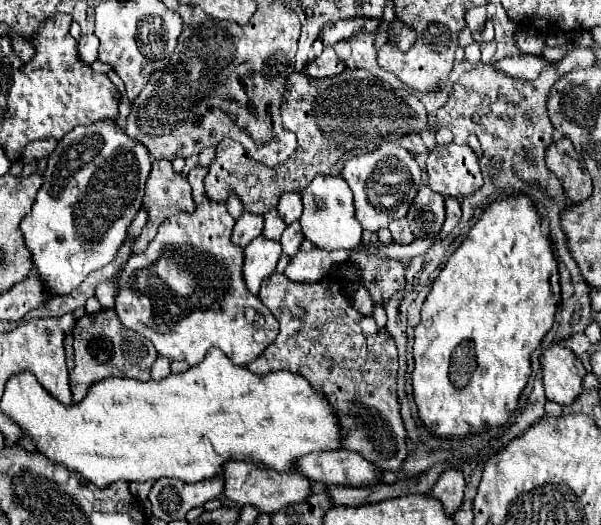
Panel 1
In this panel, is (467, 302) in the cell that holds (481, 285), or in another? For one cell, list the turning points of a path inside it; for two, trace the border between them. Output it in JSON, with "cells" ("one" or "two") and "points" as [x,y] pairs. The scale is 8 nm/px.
{"cells":"one","points":[[464,299]]}

